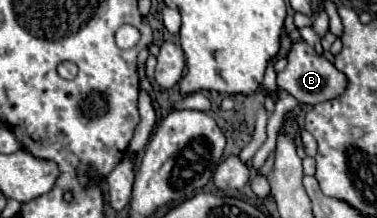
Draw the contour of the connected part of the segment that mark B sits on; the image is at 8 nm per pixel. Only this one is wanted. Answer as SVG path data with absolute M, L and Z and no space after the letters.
M303 40L293 44L287 68L281 74L277 74L277 86L281 90L295 96L301 104L311 104L311 106L341 96L347 90L347 84L349 84L347 76L341 70L337 70L325 56L317 54L315 48Z

